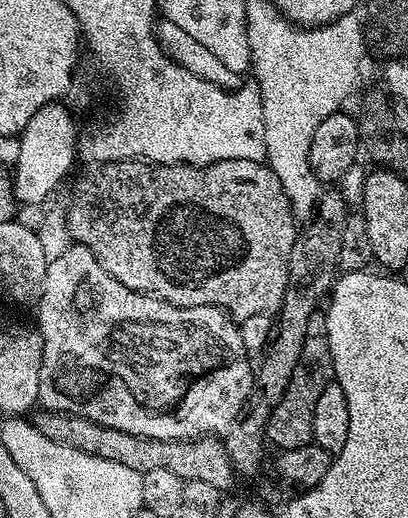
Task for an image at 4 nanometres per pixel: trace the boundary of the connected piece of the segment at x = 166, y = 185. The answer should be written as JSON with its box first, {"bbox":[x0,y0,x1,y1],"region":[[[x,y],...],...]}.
{"bbox":[65,159,299,323],"region":[[[130,159],[128,161],[107,161],[92,166],[71,188],[69,207],[65,211],[66,227],[70,238],[76,244],[87,247],[95,259],[123,287],[131,287],[136,293],[148,293],[172,305],[199,307],[200,305],[220,305],[234,321],[240,323],[251,319],[251,315],[273,315],[278,312],[285,298],[289,282],[289,260],[291,247],[299,232],[299,222],[293,216],[293,207],[277,176],[268,164],[247,159],[227,159],[214,165],[150,165],[148,161]]]}

